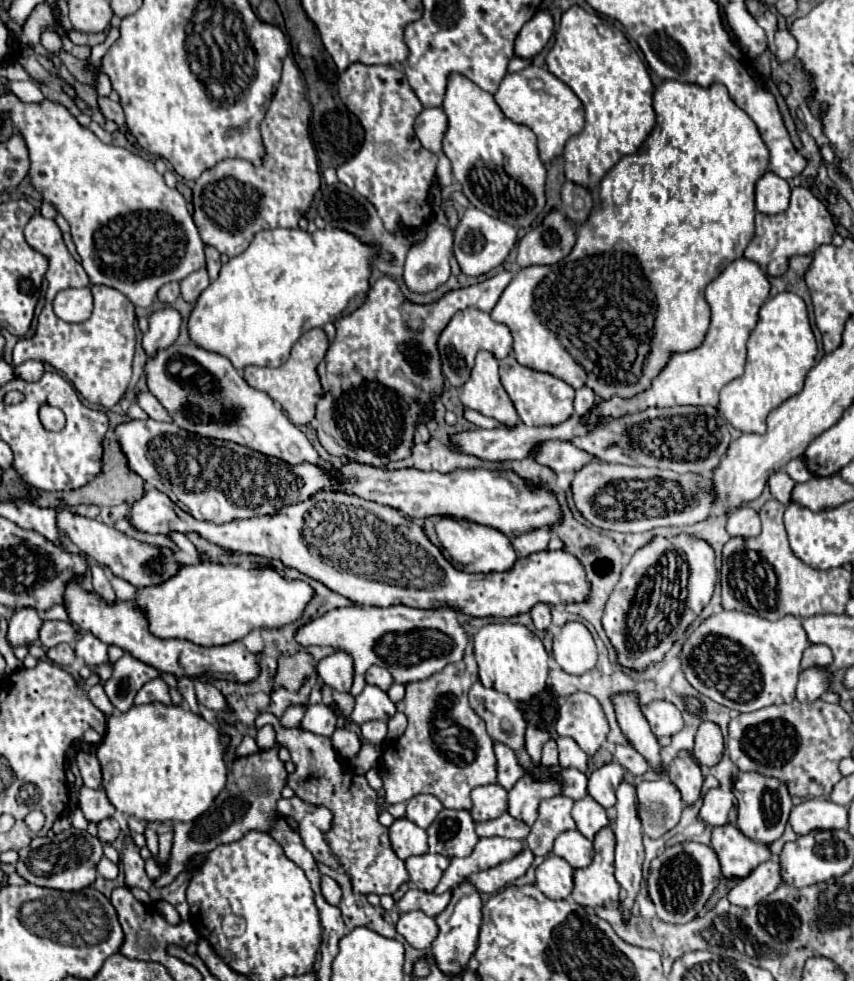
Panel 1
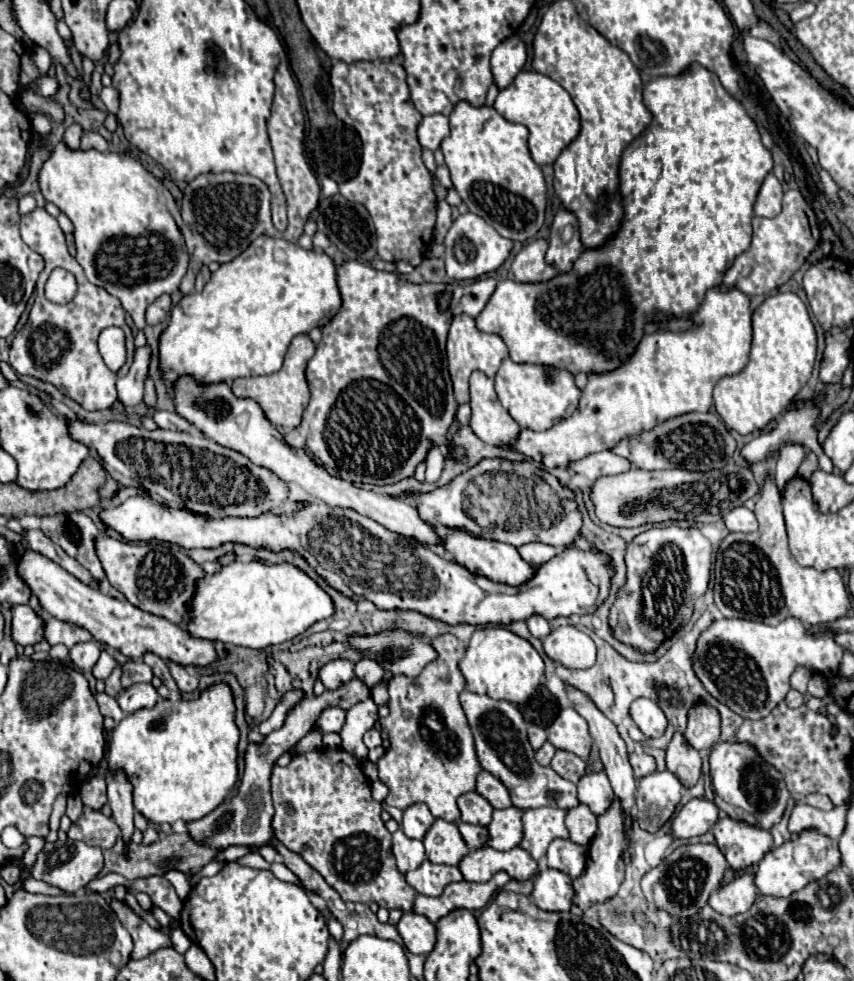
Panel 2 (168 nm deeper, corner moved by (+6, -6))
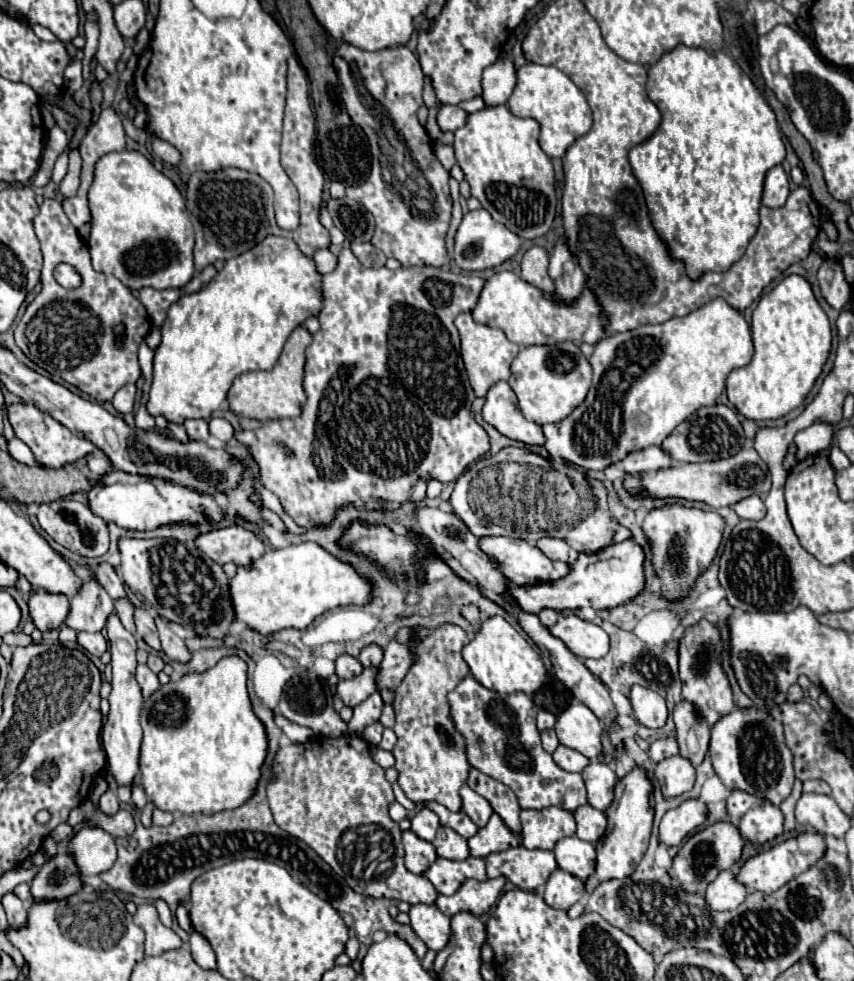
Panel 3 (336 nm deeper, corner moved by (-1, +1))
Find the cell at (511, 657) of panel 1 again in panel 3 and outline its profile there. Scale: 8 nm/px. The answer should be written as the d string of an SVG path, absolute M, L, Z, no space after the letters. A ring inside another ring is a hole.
M491 617L481 625L477 635L463 647L463 659L469 665L471 675L497 693L521 691L533 695L546 682L547 670L537 647L523 639L503 617Z

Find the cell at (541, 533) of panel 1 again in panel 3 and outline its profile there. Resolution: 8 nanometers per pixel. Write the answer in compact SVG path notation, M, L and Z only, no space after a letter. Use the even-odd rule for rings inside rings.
M543 537L537 541L537 547L553 561L569 561L569 545L563 539Z

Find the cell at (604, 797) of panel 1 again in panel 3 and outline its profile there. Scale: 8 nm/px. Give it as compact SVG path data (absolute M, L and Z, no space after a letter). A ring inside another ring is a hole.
M591 761L587 765L587 769L583 771L583 779L585 779L589 803L595 809L605 811L611 805L611 801L613 801L613 787L617 783L615 771L609 765L605 765L605 763Z

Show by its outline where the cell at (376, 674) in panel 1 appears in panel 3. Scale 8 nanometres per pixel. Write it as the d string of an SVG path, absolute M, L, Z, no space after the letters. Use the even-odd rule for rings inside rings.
M367 645L361 655L359 661L363 667L377 667L383 661L383 649L379 645Z

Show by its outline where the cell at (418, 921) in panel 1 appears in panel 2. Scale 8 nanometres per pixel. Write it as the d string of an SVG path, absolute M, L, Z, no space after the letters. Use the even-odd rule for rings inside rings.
M404 912L398 922L398 932L404 940L404 946L412 954L428 954L436 944L436 926L422 914Z

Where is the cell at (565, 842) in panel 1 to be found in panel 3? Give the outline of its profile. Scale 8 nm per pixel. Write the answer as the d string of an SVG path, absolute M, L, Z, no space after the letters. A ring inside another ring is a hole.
M575 835L557 841L553 853L557 865L581 881L585 881L595 871L595 847Z

